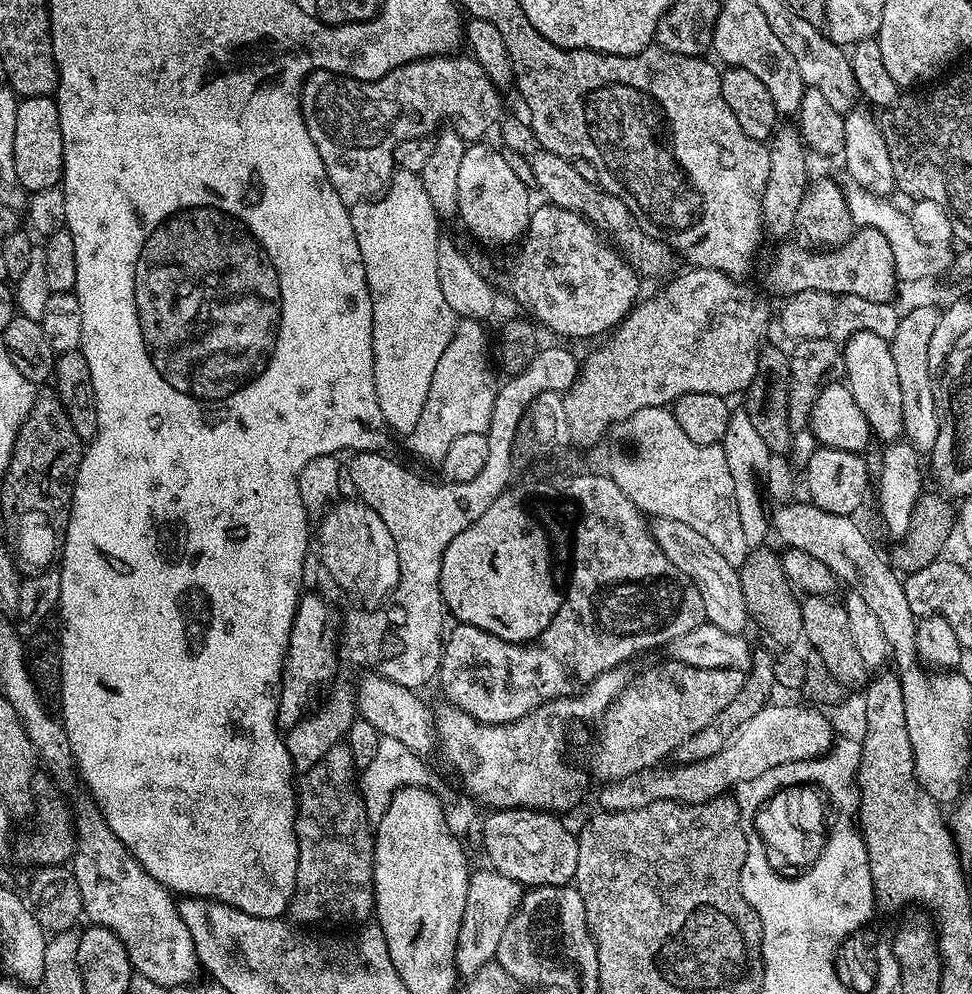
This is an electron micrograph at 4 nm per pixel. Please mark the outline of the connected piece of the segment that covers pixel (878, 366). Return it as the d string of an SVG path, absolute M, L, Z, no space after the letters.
M859 332L842 346L844 353L844 376L854 400L866 416L871 435L883 442L899 441L904 436L902 418L902 386L898 386L898 373L894 366L894 354L889 341L878 334Z

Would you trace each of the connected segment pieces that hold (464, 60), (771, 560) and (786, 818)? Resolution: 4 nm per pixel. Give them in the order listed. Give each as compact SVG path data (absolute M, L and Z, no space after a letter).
M445 54L426 60L416 60L412 64L404 64L380 80L351 80L348 76L339 76L336 70L317 70L304 81L304 91L300 94L300 105L306 122L306 130L310 130L310 138L314 138L314 146L318 146L318 154L322 154L322 162L326 166L326 174L334 186L334 190L349 206L359 200L371 200L383 193L392 180L396 168L396 147L403 140L415 136L428 138L441 127L444 119L453 120L454 131L465 142L480 142L488 131L495 129L502 119L500 113L501 89L482 70L478 61L471 55Z
M766 546L751 549L743 563L739 565L739 581L742 582L742 598L746 601L751 619L760 624L761 628L778 644L786 648L800 642L804 627L800 600L795 589L785 575L779 553L772 552Z
M793 784L787 788L779 788L756 812L754 827L760 831L765 845L775 855L777 852L788 864L807 866L822 854L826 827L824 828L824 804L819 795L821 793L815 787Z

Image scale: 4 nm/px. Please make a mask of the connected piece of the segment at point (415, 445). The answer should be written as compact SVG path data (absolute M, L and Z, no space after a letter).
M459 319L449 346L438 358L426 406L422 408L414 430L405 437L409 448L426 462L438 464L447 458L458 440L468 435L482 436L488 431L498 384L494 382L490 368L492 354L488 352L488 336L484 327L478 320Z

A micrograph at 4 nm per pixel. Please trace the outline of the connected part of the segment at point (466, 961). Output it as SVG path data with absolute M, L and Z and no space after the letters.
M495 870L487 871L473 871L468 877L466 910L462 914L462 926L456 943L458 972L464 978L473 976L482 966L495 961L502 930L506 930L506 922L510 922L516 913L516 907L520 905L520 899L525 893L525 889L516 880L506 878Z

